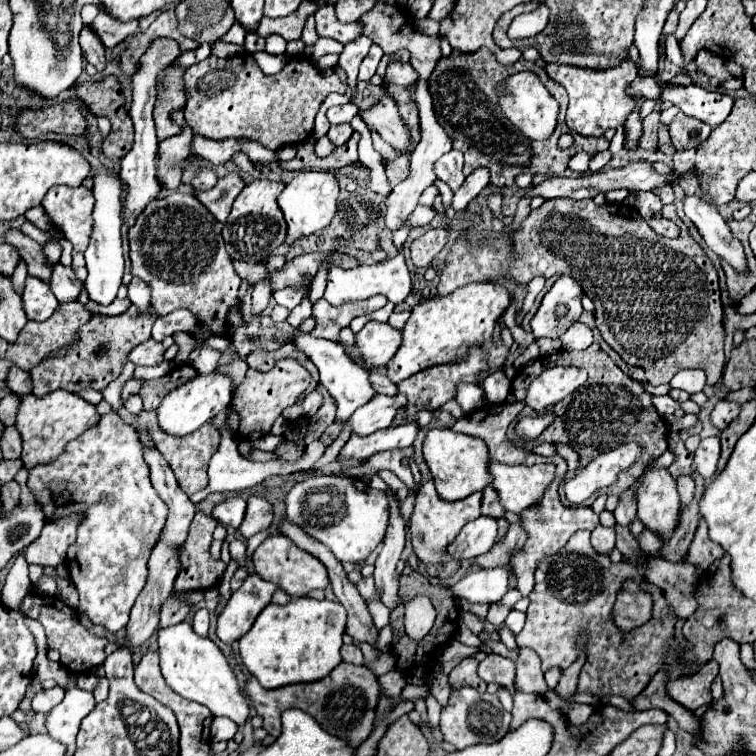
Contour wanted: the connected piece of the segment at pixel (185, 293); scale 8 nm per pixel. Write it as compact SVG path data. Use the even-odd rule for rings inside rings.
M173 191L161 199L151 201L151 205L147 205L147 209L143 209L143 213L135 219L135 225L131 225L129 259L131 275L143 279L151 287L151 305L159 315L167 315L175 309L189 309L209 335L229 339L229 349L233 349L235 345L231 341L231 325L227 321L227 315L233 307L241 307L241 299L237 293L241 281L233 269L229 253L225 251L221 229L223 223L217 221L193 195Z

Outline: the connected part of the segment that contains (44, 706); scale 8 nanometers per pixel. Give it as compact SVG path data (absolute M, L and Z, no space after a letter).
M59 687L41 689L39 693L35 693L35 697L33 697L33 701L31 701L31 707L33 707L33 711L49 713L55 705L59 705L59 703L63 701L63 695L65 695L65 691L59 689Z

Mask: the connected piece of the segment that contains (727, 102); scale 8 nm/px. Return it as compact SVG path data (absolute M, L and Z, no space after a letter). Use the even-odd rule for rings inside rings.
M665 87L661 93L663 101L671 101L685 115L709 123L711 127L721 125L731 113L733 97L727 93L709 93L703 87Z

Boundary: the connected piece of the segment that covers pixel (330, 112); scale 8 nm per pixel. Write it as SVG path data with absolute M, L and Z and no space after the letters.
M345 103L345 105L337 105L337 107L329 107L325 115L331 125L341 125L341 123L349 123L357 115L357 111L359 109L353 103Z

